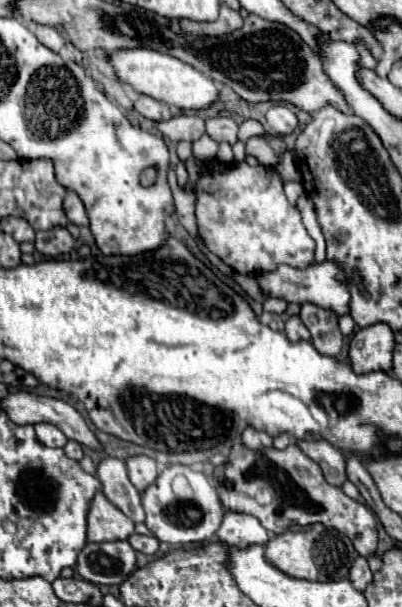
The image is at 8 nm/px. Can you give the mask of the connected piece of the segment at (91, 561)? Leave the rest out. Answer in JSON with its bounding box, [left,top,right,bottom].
[77,541,135,585]

